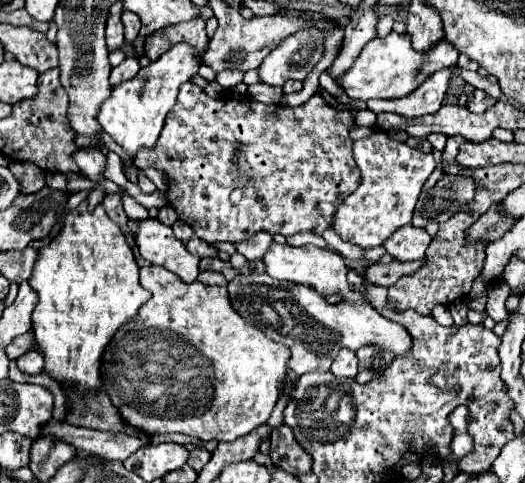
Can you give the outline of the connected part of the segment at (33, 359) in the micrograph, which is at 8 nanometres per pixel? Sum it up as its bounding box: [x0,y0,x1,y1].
[16,349,44,375]

